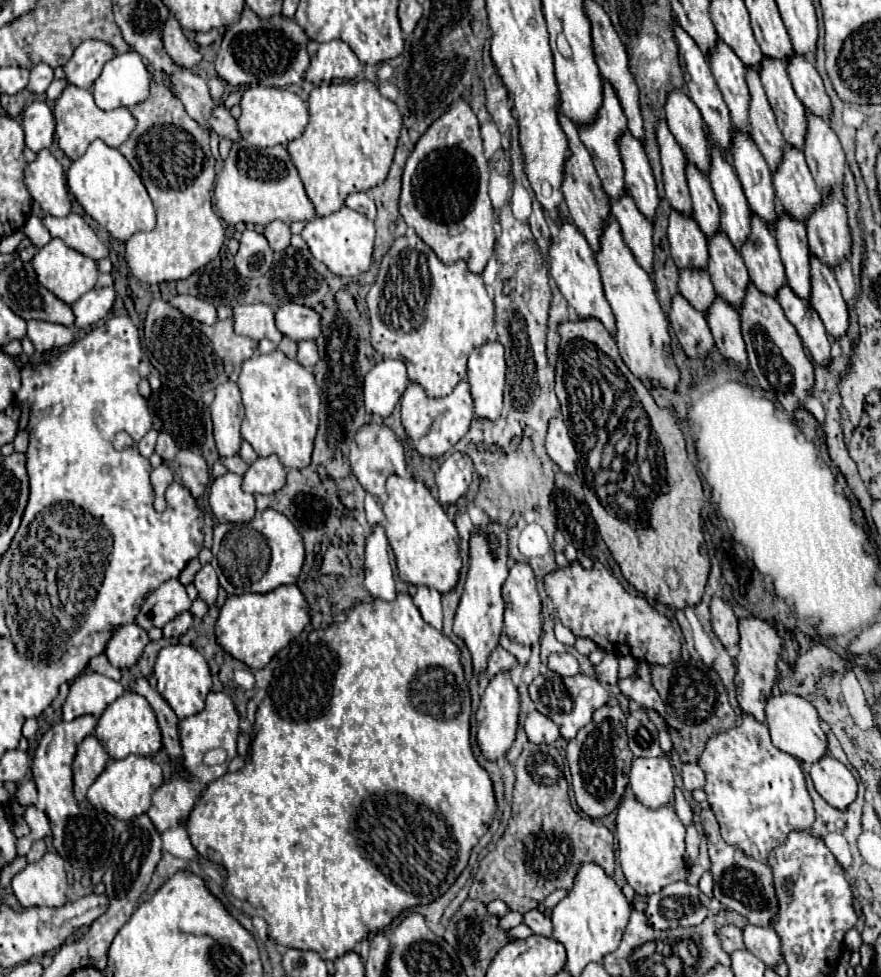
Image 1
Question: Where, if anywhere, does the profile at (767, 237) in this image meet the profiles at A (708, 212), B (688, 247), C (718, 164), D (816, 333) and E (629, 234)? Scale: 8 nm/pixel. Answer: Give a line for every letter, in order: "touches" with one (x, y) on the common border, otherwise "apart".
A: apart
B: apart
C: touches (750, 232)
D: touches (780, 287)
E: apart

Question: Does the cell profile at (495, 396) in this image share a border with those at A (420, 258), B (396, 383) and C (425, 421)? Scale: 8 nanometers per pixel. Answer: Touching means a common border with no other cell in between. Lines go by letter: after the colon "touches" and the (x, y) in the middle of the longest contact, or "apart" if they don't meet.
A: touches (469, 355)
B: apart
C: touches (471, 396)

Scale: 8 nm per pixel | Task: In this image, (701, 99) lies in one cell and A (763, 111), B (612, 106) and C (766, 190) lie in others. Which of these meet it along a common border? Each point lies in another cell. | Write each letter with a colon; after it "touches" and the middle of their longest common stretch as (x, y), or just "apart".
A: apart
B: apart
C: touches (730, 144)

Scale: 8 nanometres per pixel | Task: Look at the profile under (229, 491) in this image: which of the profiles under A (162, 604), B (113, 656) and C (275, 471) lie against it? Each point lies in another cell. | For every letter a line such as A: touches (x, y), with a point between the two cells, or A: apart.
A: apart
B: apart
C: touches (244, 490)

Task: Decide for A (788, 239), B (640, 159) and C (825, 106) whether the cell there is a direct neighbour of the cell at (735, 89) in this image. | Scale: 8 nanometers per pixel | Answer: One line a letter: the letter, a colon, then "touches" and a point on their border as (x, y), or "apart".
A: apart
B: apart
C: apart

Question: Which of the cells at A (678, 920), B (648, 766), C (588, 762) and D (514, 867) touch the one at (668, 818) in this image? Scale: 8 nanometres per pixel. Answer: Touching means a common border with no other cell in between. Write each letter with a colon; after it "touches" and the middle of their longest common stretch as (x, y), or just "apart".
A: touches (665, 886)
B: touches (648, 806)
C: touches (619, 801)
D: touches (615, 847)

